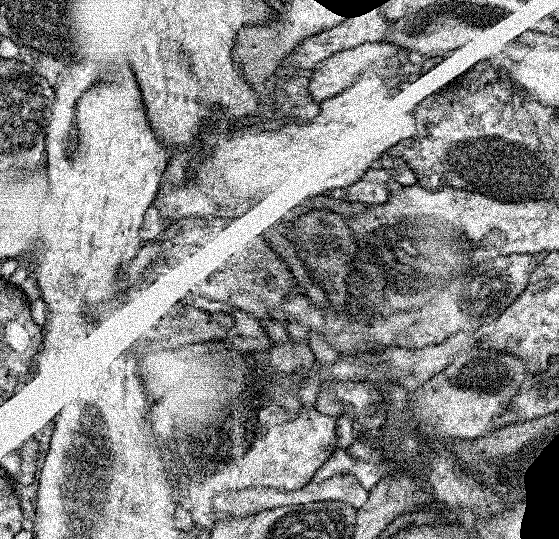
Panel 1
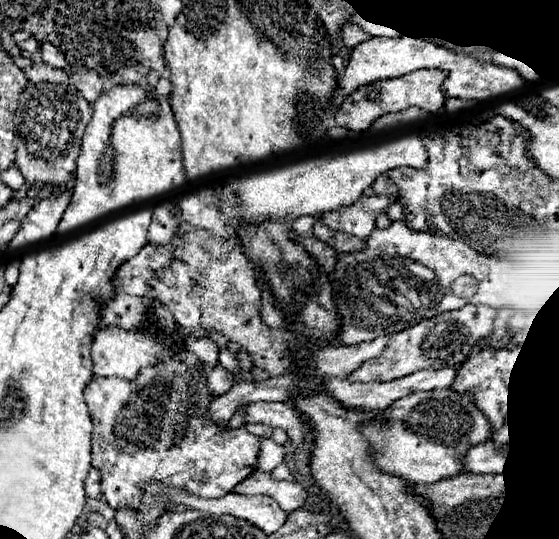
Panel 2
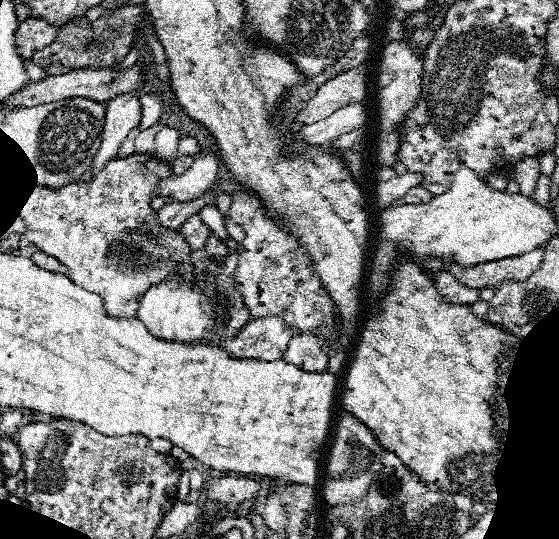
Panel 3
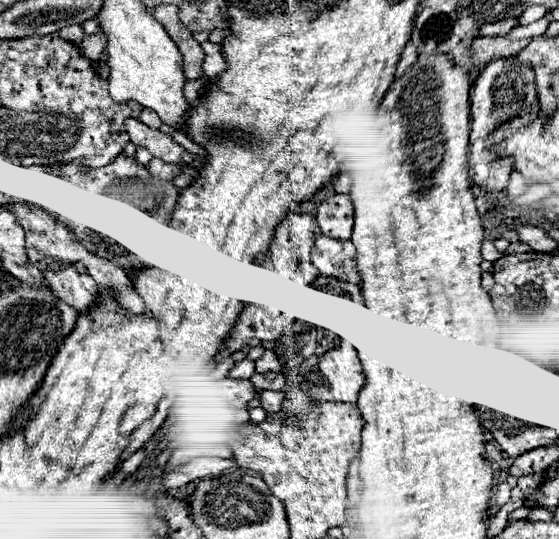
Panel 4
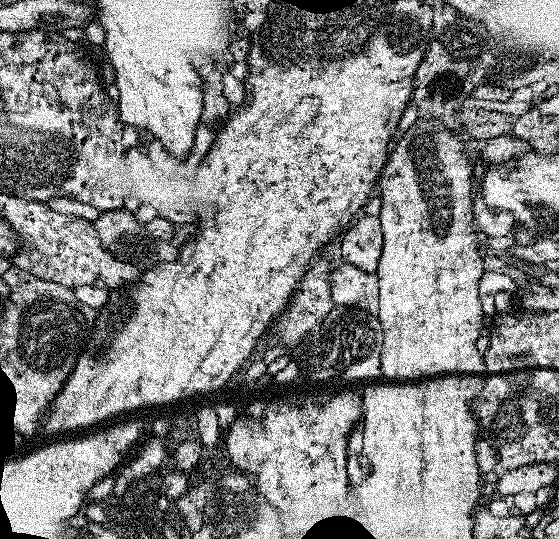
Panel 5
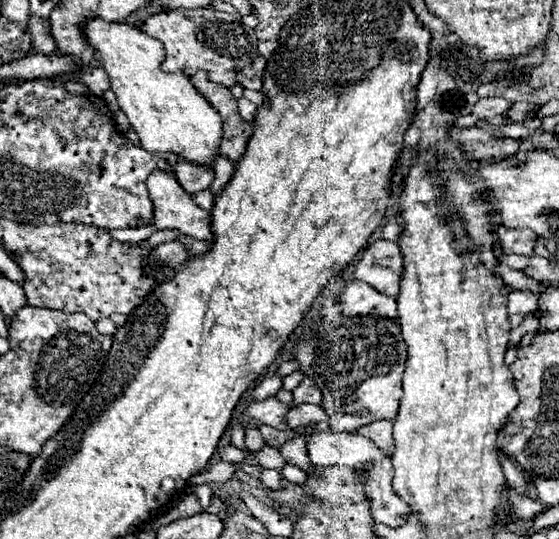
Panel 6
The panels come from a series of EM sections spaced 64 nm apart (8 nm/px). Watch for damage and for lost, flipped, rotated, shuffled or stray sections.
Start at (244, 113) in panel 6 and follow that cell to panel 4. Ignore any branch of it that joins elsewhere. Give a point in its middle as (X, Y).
(214, 65)

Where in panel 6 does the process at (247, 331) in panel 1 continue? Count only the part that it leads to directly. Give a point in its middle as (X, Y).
(308, 393)

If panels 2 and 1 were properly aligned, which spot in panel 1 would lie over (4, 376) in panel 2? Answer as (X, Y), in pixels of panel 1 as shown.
(79, 429)

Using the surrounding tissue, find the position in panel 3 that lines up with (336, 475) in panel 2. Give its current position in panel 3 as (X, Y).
(195, 77)

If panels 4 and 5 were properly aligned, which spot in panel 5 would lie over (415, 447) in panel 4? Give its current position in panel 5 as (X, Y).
(422, 439)

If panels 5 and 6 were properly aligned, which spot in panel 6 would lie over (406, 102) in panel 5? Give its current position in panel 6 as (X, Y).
(416, 117)

